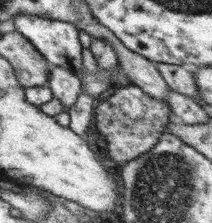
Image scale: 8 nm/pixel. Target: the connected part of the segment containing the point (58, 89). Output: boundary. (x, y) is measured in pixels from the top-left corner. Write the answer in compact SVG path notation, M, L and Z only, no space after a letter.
M53 65L49 72L47 85L53 92L53 99L63 102L65 112L69 112L82 88L80 77L76 72L56 65Z

